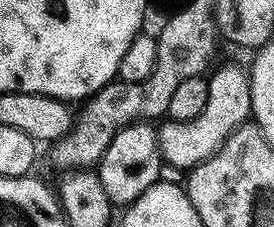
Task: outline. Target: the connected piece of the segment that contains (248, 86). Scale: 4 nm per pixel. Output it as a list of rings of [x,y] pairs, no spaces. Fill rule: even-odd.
[[[224,66],[216,75],[208,78],[206,108],[194,120],[174,122],[164,120],[156,131],[158,153],[165,163],[187,172],[199,162],[204,162],[234,133],[236,127],[245,125],[252,112],[252,83],[247,69],[240,66]]]

